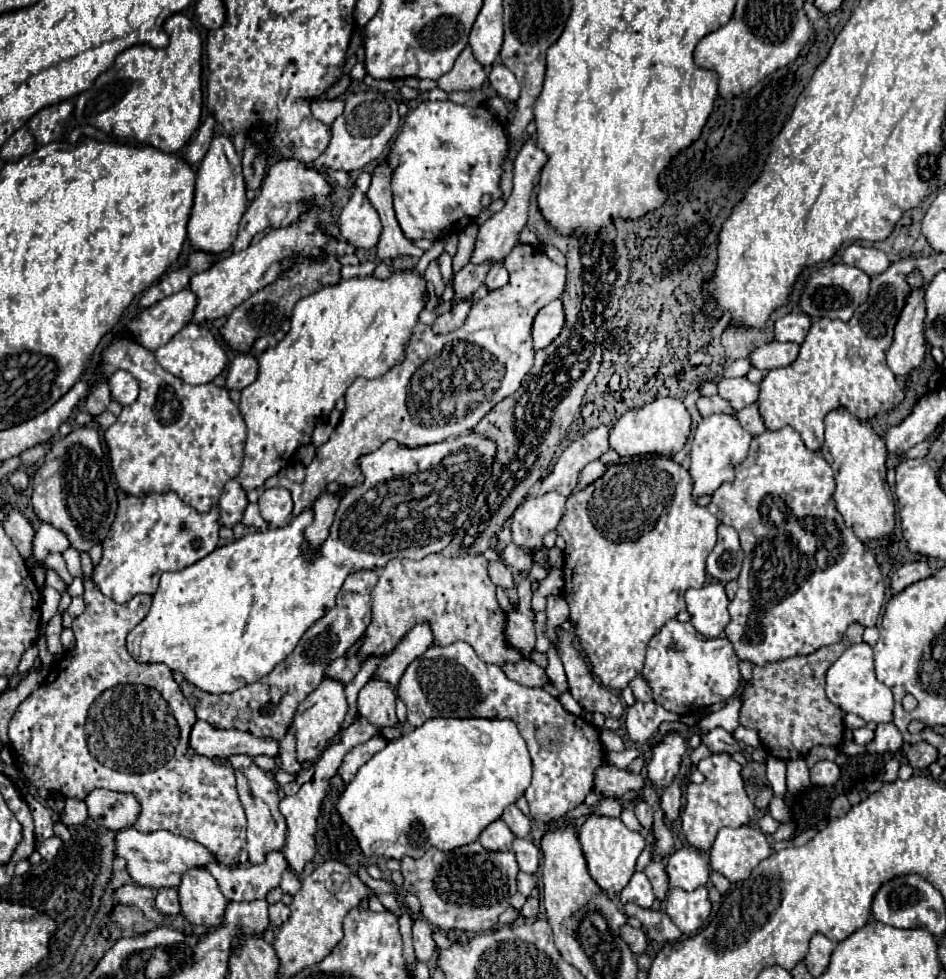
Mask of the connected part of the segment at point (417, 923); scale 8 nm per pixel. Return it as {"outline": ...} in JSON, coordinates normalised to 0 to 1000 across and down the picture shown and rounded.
{"outline":[[[440,938],[438,940],[438,970],[440,970],[440,979],[446,983],[452,983],[459,972],[461,972],[461,962],[459,962],[459,948],[448,940],[448,938]]]}

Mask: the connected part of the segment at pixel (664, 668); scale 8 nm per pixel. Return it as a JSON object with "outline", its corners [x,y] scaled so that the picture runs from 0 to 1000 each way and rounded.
{"outline":[[[706,633],[700,644],[685,656],[679,691],[689,703],[689,713],[696,721],[712,729],[740,727],[757,717],[767,717],[782,703],[780,672],[770,652],[738,652],[729,635]]]}

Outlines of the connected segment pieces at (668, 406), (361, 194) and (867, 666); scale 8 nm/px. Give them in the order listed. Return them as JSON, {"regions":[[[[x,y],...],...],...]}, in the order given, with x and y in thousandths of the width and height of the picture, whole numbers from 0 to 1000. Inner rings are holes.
{"regions":[[[[693,407],[681,415],[664,419],[645,439],[645,458],[655,466],[672,464],[712,464],[719,462],[729,443],[729,423],[723,417],[721,409],[715,407]]],[[[383,176],[376,184],[374,200],[368,204],[368,208],[362,212],[357,221],[359,239],[374,253],[385,253],[385,255],[397,251],[404,239],[404,227],[400,223],[400,217],[387,200],[389,190],[391,190],[391,178]]],[[[915,656],[901,658],[875,684],[873,688],[873,711],[892,727],[907,729],[915,737],[941,737],[943,735],[943,707],[924,691],[922,662]]]]}

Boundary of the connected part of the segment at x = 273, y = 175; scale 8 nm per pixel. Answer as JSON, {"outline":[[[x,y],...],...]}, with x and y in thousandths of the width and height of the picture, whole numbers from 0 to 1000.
{"outline":[[[294,163],[292,168],[285,170],[279,186],[277,186],[277,192],[275,192],[275,200],[271,200],[266,204],[266,208],[262,210],[260,219],[256,221],[256,227],[254,227],[254,237],[252,237],[252,243],[247,245],[245,249],[245,257],[256,257],[262,253],[262,243],[268,243],[271,237],[277,237],[279,233],[285,233],[290,231],[283,223],[285,215],[290,212],[304,212],[302,217],[302,223],[292,229],[292,231],[307,231],[315,219],[319,215],[323,215],[323,208],[319,204],[332,204],[334,210],[345,210],[349,206],[349,198],[351,198],[351,190],[345,186],[345,182],[340,178],[336,178],[334,174],[328,174],[323,168],[319,165],[313,165],[313,163]]]}

